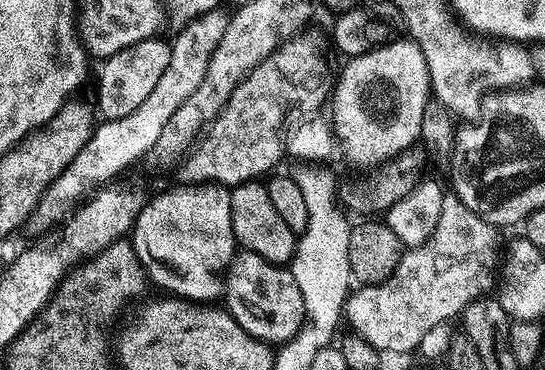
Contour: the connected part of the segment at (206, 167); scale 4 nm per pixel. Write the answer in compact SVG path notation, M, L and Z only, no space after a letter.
M303 30L297 36L285 40L276 51L268 54L268 58L264 58L264 62L260 62L260 66L256 66L256 70L252 70L242 79L236 90L232 90L222 113L210 121L204 135L181 161L183 181L189 184L210 181L223 186L233 186L265 177L277 169L274 167L281 162L282 156L287 155L286 141L290 131L303 120L313 117L317 113L314 111L322 103L322 107L327 103L332 92L332 72L330 76L330 64L326 61L322 36L318 32L310 31Z

